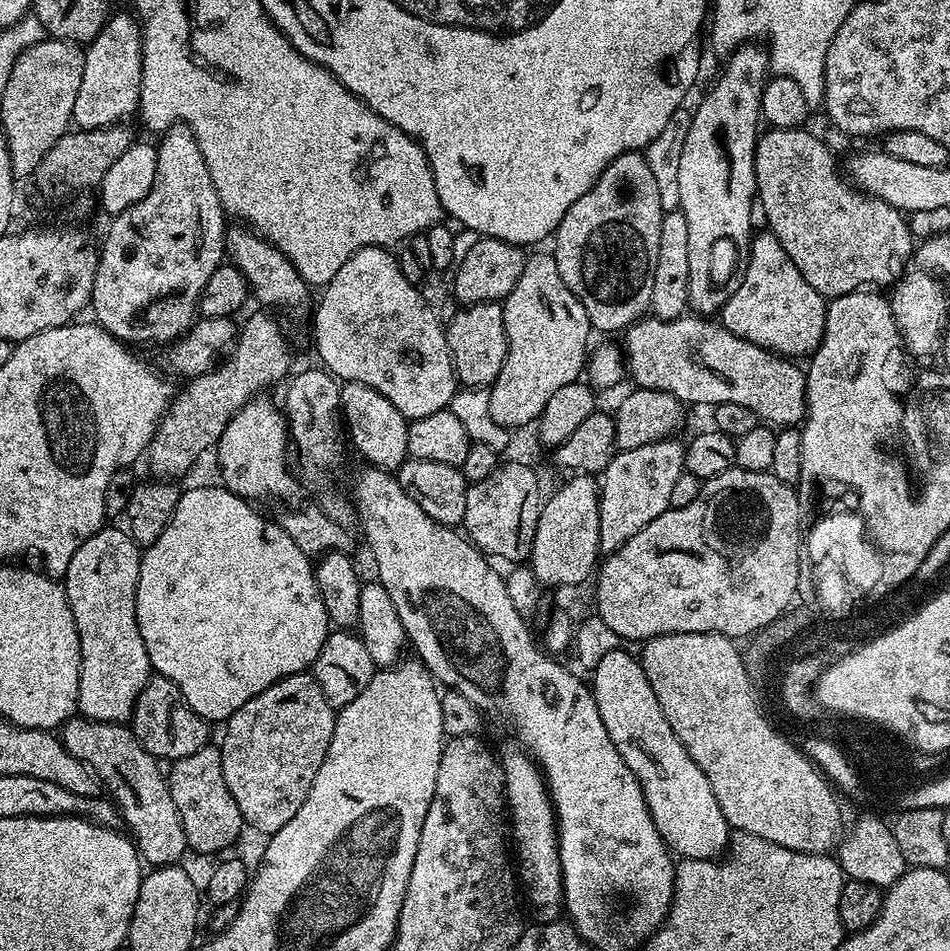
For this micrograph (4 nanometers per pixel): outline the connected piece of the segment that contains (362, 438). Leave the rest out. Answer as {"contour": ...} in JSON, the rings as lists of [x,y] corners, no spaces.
{"contour":[[[345,383],[340,389],[340,411],[347,439],[360,451],[360,456],[371,467],[395,473],[408,455],[409,421],[378,390],[365,384]]]}

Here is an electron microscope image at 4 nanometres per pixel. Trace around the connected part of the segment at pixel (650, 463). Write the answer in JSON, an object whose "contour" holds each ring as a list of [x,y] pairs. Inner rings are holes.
{"contour":[[[676,438],[650,442],[638,450],[617,451],[599,477],[600,552],[617,552],[638,530],[670,508],[670,493],[683,472],[685,445]]]}

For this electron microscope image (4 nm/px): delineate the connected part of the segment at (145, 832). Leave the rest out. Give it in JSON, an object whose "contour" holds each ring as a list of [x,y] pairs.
{"contour":[[[77,714],[63,724],[58,735],[65,750],[91,768],[103,791],[120,809],[121,821],[132,830],[130,836],[141,861],[148,866],[180,864],[189,846],[186,830],[182,830],[182,818],[178,818],[178,806],[174,806],[168,789],[168,777],[165,769],[159,768],[157,757],[145,750],[131,727],[105,720],[87,720]]]}

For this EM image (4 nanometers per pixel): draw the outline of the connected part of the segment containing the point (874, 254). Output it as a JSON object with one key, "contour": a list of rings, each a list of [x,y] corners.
{"contour":[[[772,128],[757,139],[754,155],[757,201],[766,216],[767,229],[778,238],[806,282],[825,299],[833,300],[867,286],[893,285],[902,278],[914,256],[916,242],[909,221],[889,203],[854,187],[842,174],[841,177],[836,171],[833,150],[821,137],[804,131],[808,130]]]}

